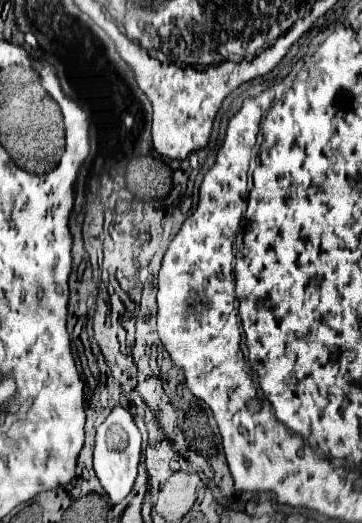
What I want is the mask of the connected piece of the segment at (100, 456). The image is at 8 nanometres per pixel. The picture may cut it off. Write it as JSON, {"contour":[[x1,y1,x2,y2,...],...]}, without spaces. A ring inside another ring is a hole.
{"contour":[[115,406,107,416,107,420,97,428,95,450,93,450,95,474,113,504,121,502,131,492,133,482,137,478,139,458,141,458,141,434,133,422,133,416,125,408],[111,448,115,448,115,452]]}

